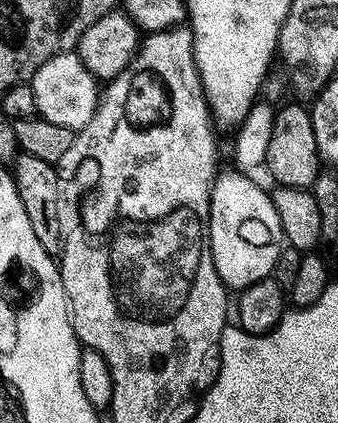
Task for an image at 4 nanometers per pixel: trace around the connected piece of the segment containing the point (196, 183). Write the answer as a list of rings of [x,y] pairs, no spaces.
[[[186,26],[169,28],[163,32],[151,32],[139,43],[138,53],[135,54],[134,61],[116,79],[105,85],[98,102],[98,108],[92,114],[92,118],[75,135],[72,146],[68,146],[64,158],[60,158],[57,164],[78,164],[78,160],[82,160],[82,156],[98,156],[98,160],[102,160],[102,164],[106,164],[106,176],[110,176],[110,180],[126,180],[126,188],[116,187],[116,189],[120,207],[128,207],[126,216],[129,220],[158,220],[182,204],[190,205],[191,208],[198,208],[198,212],[206,214],[210,212],[210,189],[214,183],[214,177],[220,171],[218,140],[214,137],[214,128],[216,129],[216,121],[202,89],[198,64],[194,60],[193,32]]]

